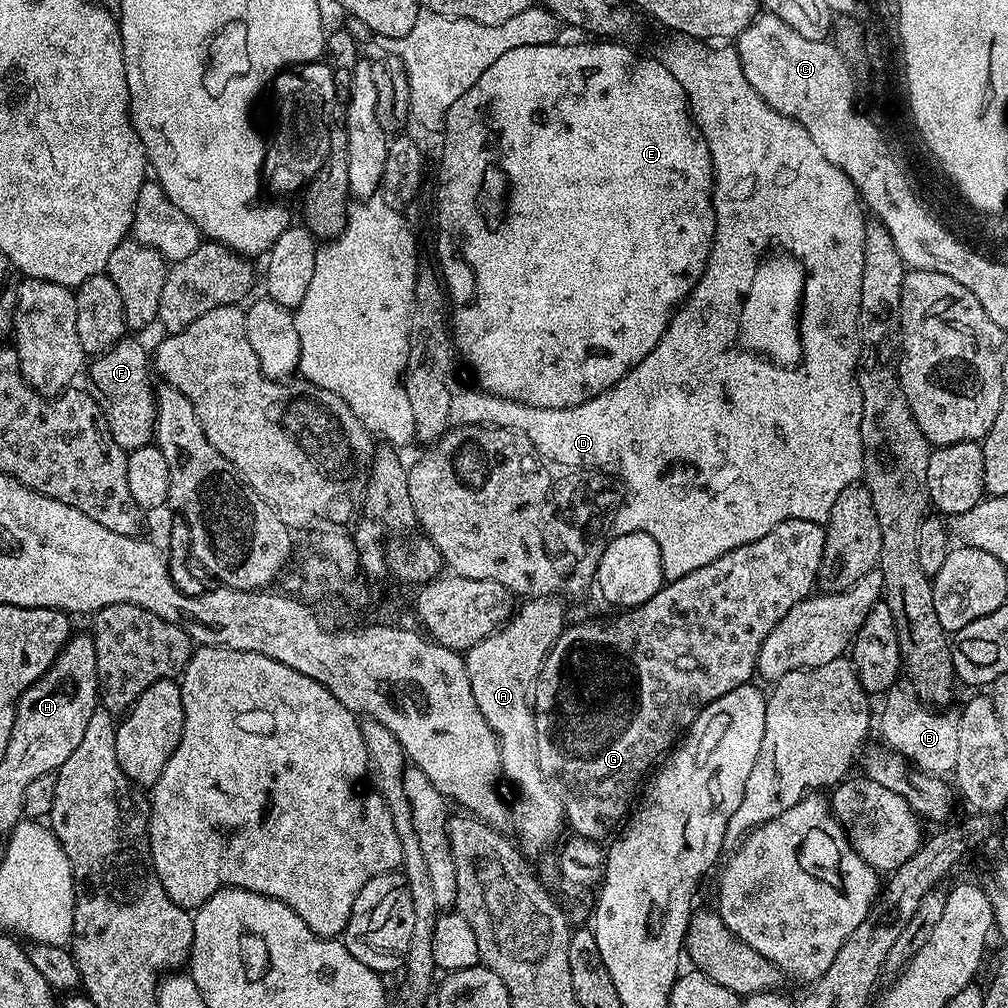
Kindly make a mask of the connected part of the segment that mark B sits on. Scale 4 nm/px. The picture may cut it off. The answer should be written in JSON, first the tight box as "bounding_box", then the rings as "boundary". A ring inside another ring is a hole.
{"bounding_box":[878,690,959,778],"boundary":[[[893,690],[887,693],[884,709],[878,712],[878,728],[885,745],[903,756],[909,764],[931,776],[941,778],[955,773],[958,762],[958,726],[959,715],[952,710],[937,710],[929,706],[911,690]]]}

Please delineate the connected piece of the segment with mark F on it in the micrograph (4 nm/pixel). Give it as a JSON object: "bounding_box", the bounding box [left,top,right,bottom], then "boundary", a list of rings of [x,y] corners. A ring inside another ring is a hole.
{"bounding_box":[86,338,156,453],"boundary":[[[125,338],[93,360],[96,361],[93,364],[91,361],[86,368],[87,387],[95,400],[100,401],[100,409],[114,442],[118,442],[120,449],[127,453],[153,443],[156,435],[156,393],[150,375],[149,349],[147,352],[138,341]]]}

